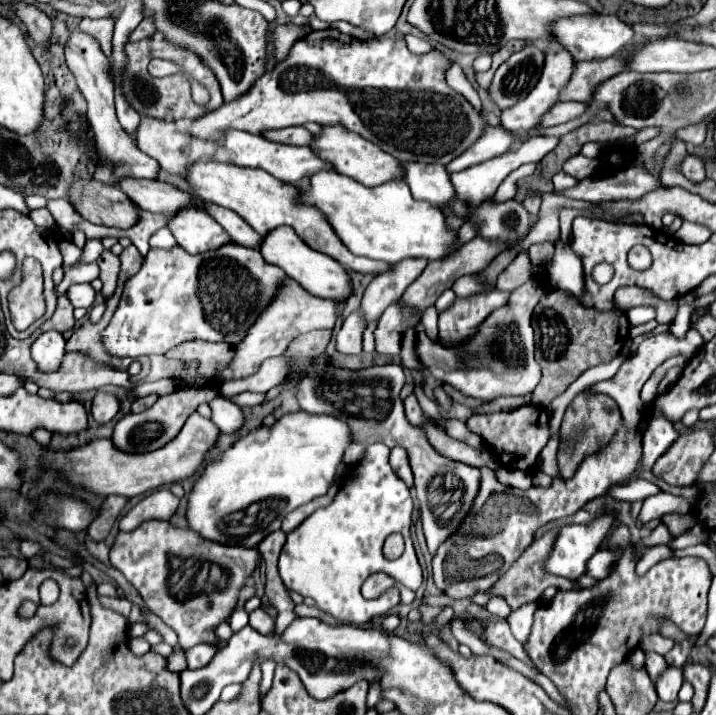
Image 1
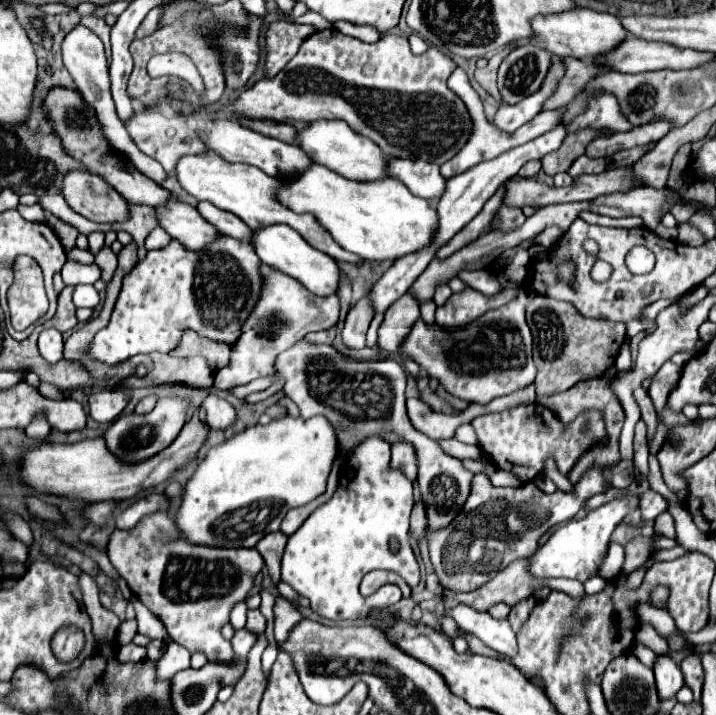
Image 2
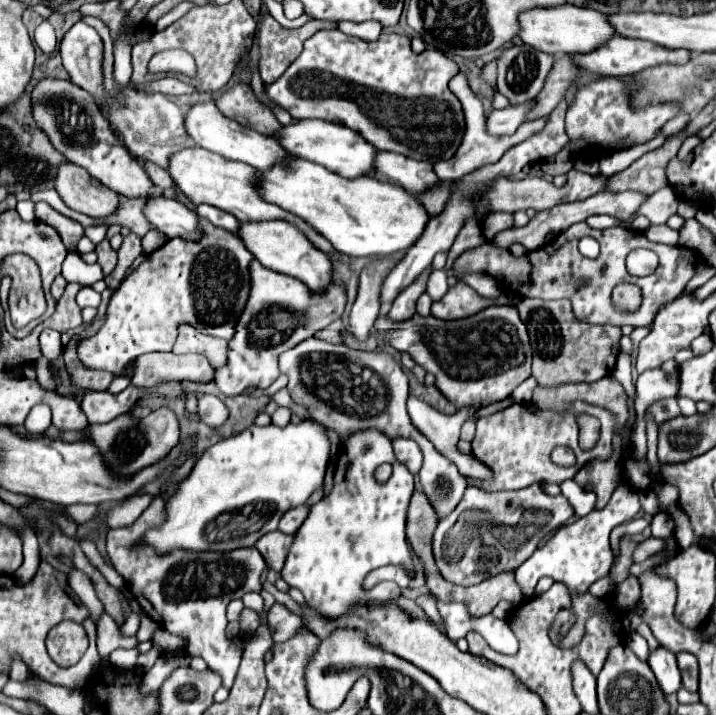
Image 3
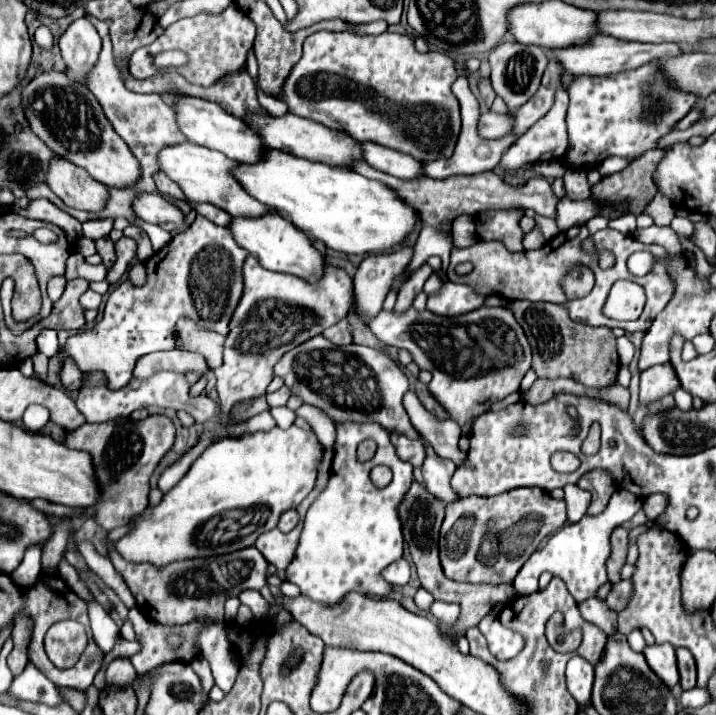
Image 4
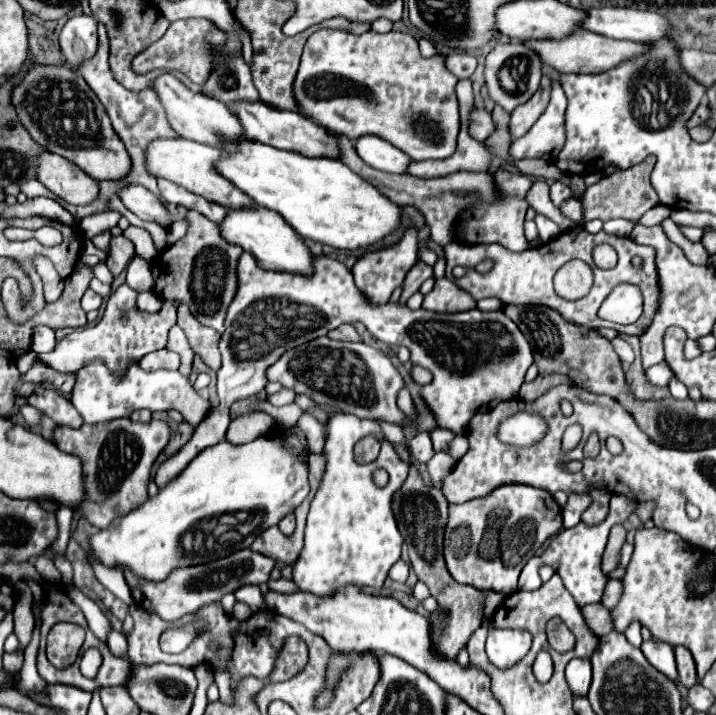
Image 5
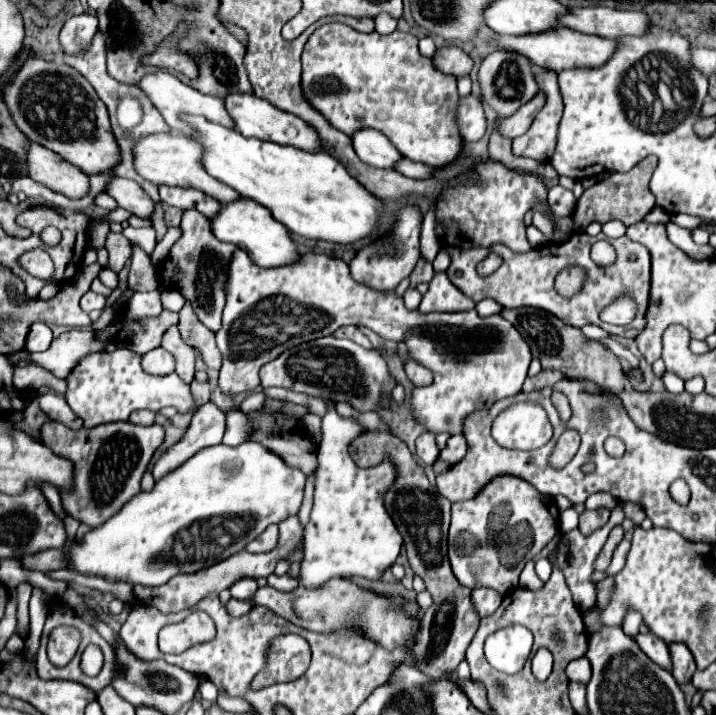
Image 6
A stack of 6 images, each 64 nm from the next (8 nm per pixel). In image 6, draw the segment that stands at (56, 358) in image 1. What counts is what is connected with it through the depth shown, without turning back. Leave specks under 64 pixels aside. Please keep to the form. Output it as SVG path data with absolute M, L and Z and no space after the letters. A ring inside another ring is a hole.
M34 322L26 336L26 350L42 352L52 342L52 330L44 322Z

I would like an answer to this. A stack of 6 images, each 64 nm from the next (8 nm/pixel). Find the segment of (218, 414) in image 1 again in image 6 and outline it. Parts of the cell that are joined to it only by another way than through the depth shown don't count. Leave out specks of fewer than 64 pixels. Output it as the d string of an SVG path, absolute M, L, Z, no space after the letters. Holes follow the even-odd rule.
M130 348L84 356L66 378L66 402L74 414L84 420L86 428L128 420L130 412L142 408L158 412L160 408L174 406L180 414L196 410L188 384L184 384L174 372L166 376L146 374L140 366L140 356Z

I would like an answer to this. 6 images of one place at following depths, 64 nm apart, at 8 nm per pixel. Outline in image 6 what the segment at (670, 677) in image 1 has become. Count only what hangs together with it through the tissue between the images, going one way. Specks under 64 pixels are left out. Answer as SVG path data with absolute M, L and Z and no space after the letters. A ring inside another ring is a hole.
M648 632L648 634L638 634L636 638L638 646L650 656L650 660L654 660L658 666L662 668L672 668L670 664L670 652L668 652L668 644L664 640L660 640L656 634Z

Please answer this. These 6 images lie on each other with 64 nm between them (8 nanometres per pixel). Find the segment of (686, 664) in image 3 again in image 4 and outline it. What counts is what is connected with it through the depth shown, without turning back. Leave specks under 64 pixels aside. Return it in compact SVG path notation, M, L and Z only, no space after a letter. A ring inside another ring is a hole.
M676 648L678 658L678 672L680 672L680 684L684 690L690 690L696 686L696 662L694 656L686 648Z

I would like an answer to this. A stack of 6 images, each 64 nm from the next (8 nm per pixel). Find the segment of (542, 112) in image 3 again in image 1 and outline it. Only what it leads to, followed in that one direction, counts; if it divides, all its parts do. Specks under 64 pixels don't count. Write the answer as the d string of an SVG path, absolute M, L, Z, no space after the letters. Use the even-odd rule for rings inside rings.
M626 52L606 58L606 60L588 60L588 62L576 62L574 72L568 80L568 84L562 88L558 102L586 102L592 96L592 88L596 88L596 82L608 80L608 76L614 76L616 72L624 70Z

